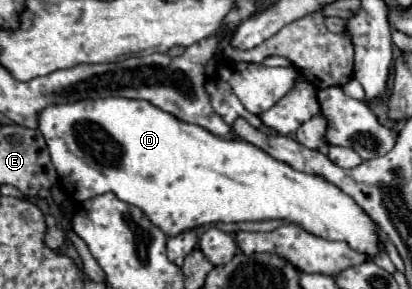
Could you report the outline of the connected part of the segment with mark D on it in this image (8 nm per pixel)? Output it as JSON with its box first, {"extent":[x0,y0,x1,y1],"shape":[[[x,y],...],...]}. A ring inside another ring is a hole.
{"extent":[39,99,381,257],"shape":[[[85,99],[77,103],[51,105],[39,115],[39,131],[43,133],[51,161],[59,175],[59,185],[73,203],[83,203],[105,191],[113,191],[121,201],[141,207],[145,215],[167,237],[183,231],[215,225],[219,221],[263,221],[283,219],[305,227],[323,239],[345,241],[355,251],[365,251],[369,257],[381,253],[377,225],[345,195],[339,187],[317,175],[295,171],[287,163],[273,159],[263,149],[243,139],[223,139],[203,127],[181,123],[177,117],[139,99]]]}

